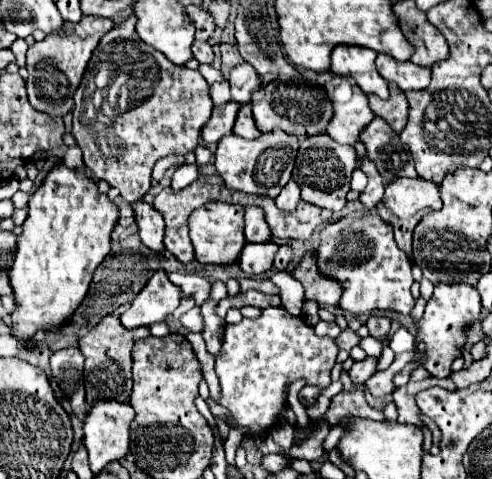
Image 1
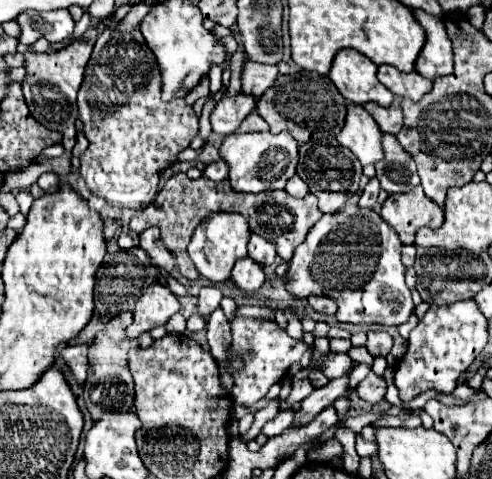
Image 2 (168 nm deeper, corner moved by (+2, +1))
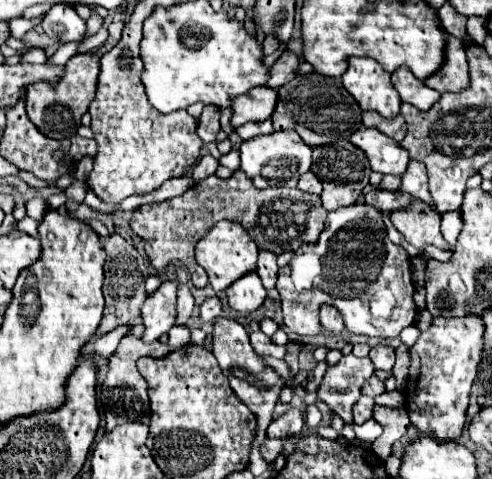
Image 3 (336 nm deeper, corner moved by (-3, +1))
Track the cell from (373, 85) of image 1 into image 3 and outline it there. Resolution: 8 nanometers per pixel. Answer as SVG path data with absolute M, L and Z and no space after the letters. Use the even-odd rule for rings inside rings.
M349 58L347 62L349 62L349 68L343 74L343 86L357 100L361 110L377 110L385 118L397 116L399 114L399 106L401 106L401 98L399 98L397 90L391 84L391 74L385 72L371 58Z

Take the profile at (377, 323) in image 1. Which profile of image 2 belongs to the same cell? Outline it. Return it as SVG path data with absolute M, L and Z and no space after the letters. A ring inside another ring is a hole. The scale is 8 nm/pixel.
M376 330L376 332L368 332L368 342L366 342L366 350L372 356L388 356L392 348L392 336L384 330Z

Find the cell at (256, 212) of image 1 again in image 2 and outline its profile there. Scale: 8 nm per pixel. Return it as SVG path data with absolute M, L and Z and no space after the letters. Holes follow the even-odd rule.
M252 234L252 236L250 236L248 256L254 258L254 260L258 260L258 264L262 264L262 268L270 266L270 264L274 262L274 258L276 258L274 248L272 248L262 236L258 236L258 234Z

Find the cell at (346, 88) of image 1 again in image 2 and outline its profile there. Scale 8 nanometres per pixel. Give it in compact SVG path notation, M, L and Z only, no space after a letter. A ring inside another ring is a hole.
M350 106L346 124L336 138L342 146L350 148L356 154L356 158L362 162L362 166L376 164L384 156L382 132L378 130L378 124L374 122L374 118L370 118L370 114L366 114L364 108Z

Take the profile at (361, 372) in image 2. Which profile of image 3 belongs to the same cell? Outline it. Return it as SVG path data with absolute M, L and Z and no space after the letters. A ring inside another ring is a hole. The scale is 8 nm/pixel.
M361 395L355 404L355 408L353 408L353 418L355 418L355 422L357 424L363 424L365 420L369 420L371 418L371 412L373 412L373 404L375 404L374 399Z

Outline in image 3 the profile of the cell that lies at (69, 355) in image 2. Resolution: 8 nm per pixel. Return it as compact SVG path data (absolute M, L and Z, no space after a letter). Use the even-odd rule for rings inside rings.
M119 326L117 330L105 334L105 336L101 338L101 342L99 342L101 350L95 350L95 352L93 352L93 358L109 358L109 356L113 354L113 350L117 348L119 340L121 340L127 332L129 332L129 326Z

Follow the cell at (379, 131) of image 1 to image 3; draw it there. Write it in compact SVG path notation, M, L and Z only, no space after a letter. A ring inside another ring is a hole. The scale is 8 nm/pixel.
M415 160L409 162L405 174L401 176L401 188L399 190L405 194L411 194L411 196L417 196L423 202L433 206L433 200L431 200L429 188L427 188L427 170L425 170L423 162L415 162Z

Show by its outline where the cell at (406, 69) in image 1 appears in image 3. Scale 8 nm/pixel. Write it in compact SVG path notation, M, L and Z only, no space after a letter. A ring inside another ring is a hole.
M409 68L395 70L391 74L391 82L393 82L395 90L399 92L401 100L417 106L419 110L429 110L441 96L437 90L431 90L429 86L425 86L423 80L415 78Z

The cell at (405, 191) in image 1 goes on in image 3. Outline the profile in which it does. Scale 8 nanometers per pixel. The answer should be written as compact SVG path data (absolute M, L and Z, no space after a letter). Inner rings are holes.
M411 198L407 210L391 212L391 222L405 236L405 240L415 248L423 248L427 244L433 244L443 250L449 248L439 228L441 214L433 206L419 202L419 198Z

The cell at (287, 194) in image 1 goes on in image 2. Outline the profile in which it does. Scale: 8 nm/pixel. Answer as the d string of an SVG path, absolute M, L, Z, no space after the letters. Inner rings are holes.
M294 176L294 178L290 178L290 182L286 184L286 192L288 192L290 196L294 196L294 198L304 198L310 190L308 190L308 184L306 184L300 176Z

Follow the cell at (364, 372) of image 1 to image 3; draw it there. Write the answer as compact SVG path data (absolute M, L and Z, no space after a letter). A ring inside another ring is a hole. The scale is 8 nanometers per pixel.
M285 436L285 438L279 438L279 440L267 438L267 440L263 442L263 446L261 446L263 458L265 458L267 462L273 462L273 460L279 456L279 452L285 448L285 444L291 442L291 440L293 440L293 436Z

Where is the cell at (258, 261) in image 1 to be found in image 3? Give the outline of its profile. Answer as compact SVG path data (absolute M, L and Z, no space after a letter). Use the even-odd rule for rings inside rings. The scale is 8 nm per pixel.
M257 272L245 274L243 278L239 278L239 282L233 282L227 288L229 306L241 314L249 314L249 312L257 310L263 304L265 296L267 296L267 292L265 292L265 286L259 282Z

